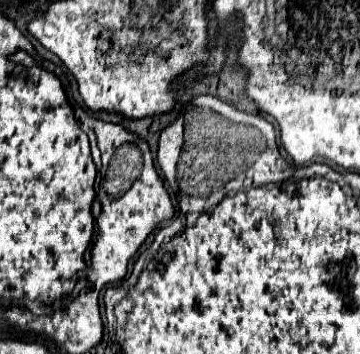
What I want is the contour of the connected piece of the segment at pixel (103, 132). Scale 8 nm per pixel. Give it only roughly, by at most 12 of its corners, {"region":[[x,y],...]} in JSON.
{"region":[[81,114],[101,150],[101,174],[123,140],[143,140],[121,124]]}

